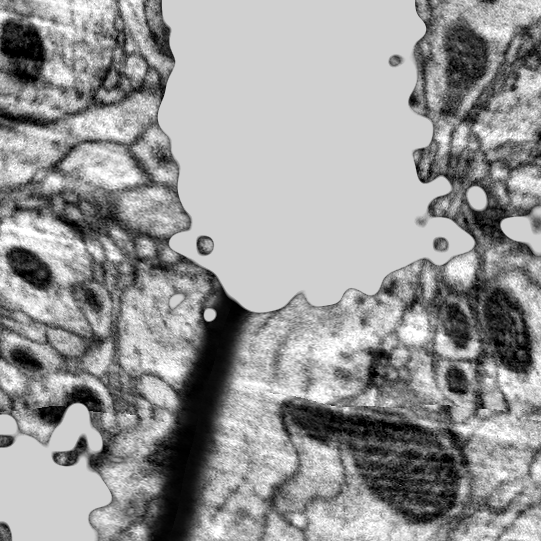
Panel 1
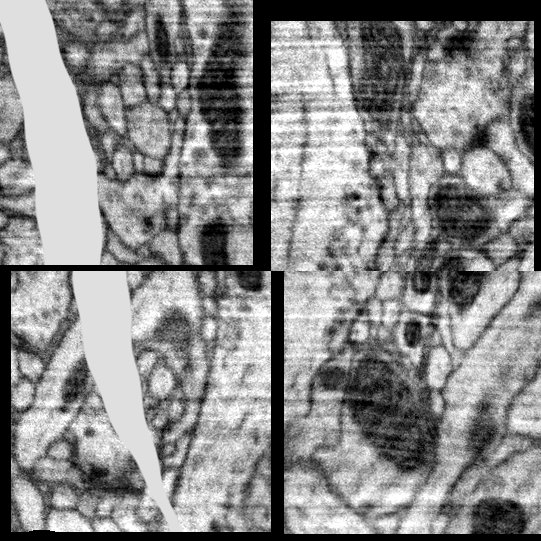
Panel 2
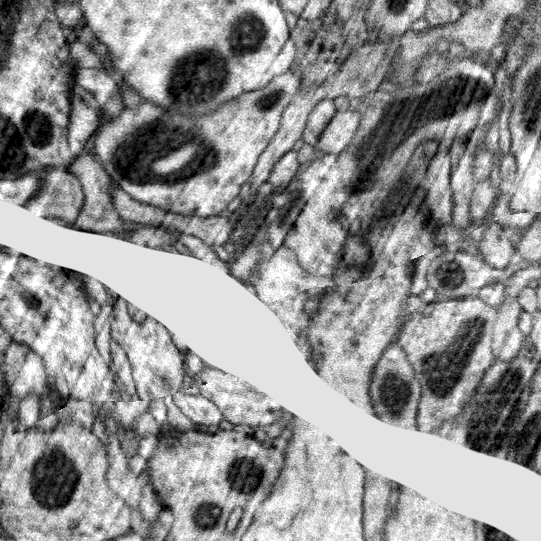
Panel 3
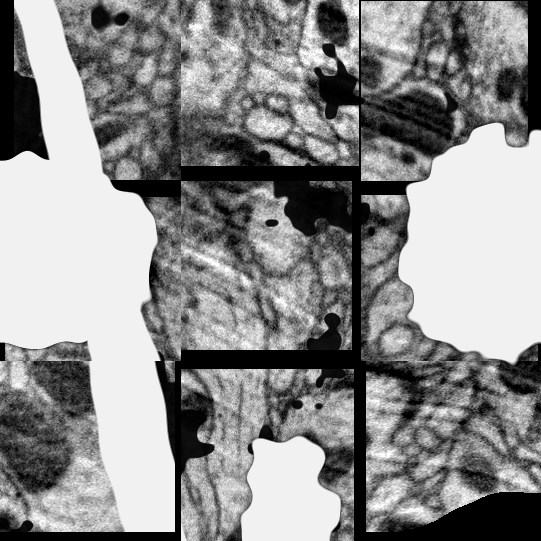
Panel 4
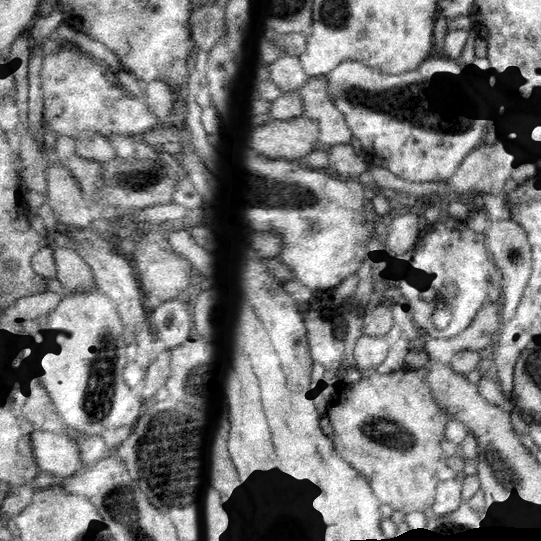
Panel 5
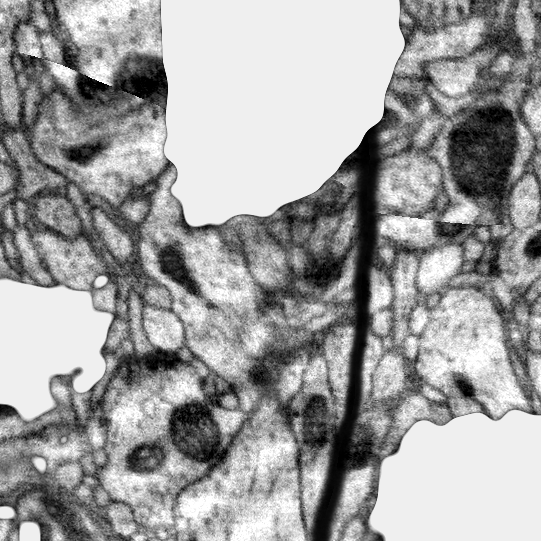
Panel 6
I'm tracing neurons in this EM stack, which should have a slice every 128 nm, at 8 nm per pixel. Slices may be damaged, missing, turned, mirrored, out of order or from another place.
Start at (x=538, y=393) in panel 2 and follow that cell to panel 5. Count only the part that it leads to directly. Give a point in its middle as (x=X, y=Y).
(x=59, y=455)

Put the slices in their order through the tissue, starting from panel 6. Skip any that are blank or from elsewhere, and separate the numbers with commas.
6, 3, 4, 5, 1, 2

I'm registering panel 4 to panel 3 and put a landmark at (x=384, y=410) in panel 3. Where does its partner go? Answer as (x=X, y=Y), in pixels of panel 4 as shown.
(x=207, y=436)

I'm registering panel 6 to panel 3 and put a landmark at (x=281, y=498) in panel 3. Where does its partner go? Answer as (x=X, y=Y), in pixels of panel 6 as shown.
(x=221, y=466)

